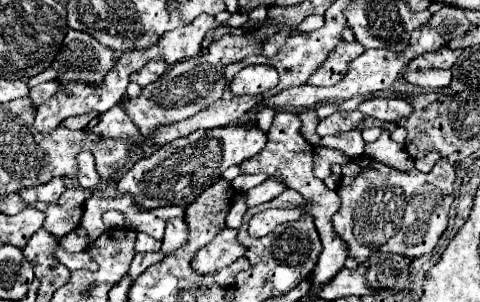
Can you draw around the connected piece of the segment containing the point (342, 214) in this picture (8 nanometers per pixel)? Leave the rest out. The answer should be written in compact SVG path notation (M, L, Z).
M358 156L342 168L342 176L344 178L338 188L342 206L334 214L332 224L334 224L336 234L348 244L350 258L354 258L358 264L368 260L368 256L372 256L374 252L396 252L396 254L404 254L408 258L418 258L418 256L430 254L436 248L438 238L446 230L448 210L454 200L452 184L454 184L456 174L454 174L454 166L448 162L448 158L442 156L428 174L422 174L418 170L398 172L394 168L388 168L380 162L376 162L370 156Z

